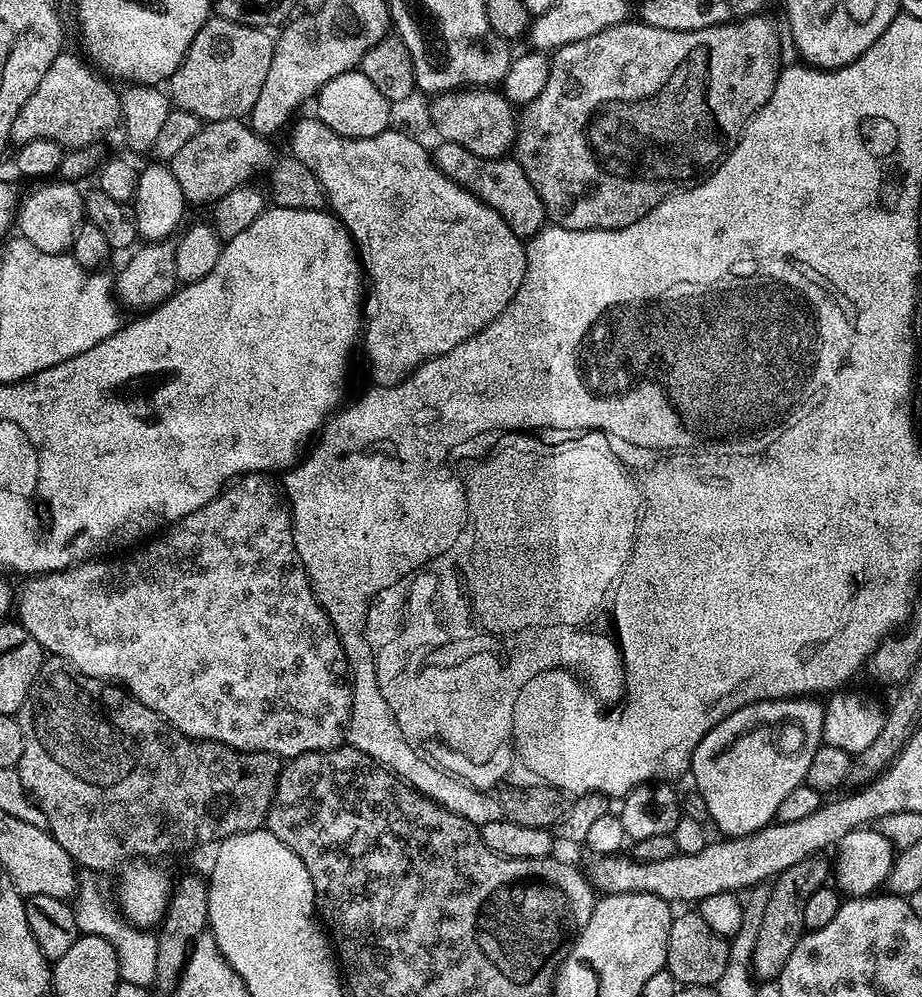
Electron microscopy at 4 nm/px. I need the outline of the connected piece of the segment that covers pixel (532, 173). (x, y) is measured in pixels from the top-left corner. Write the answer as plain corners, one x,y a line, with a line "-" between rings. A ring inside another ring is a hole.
755,14
733,20
730,24
685,32
658,30
658,26
650,26
643,22
625,22
610,26
590,38
582,38
582,42
570,42
555,49
548,62
548,77
542,86
542,92
534,98
534,102
523,105
519,113
514,139
514,159
522,166
526,178
530,180
530,186
534,186
538,198
542,200
545,217
555,227
566,230
585,232
625,228
638,222
638,218
650,214
650,210
654,210
654,206
658,206
658,202
662,202
670,194
680,192
684,188
693,188
695,184
712,175
712,171
734,150
749,120
768,101
770,94
774,94
776,79
780,76
782,67
780,36
765,16

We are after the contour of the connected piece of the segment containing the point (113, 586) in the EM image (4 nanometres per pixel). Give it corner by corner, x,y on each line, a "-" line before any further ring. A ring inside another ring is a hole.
249,474
243,477
239,482
225,487
224,491
221,492
219,496
215,496
209,504
202,506
198,510
194,510
194,514
186,514
186,518
182,518
174,524
167,525
163,531
153,535
147,542
141,543
139,546
125,551
123,553
124,557
122,557
121,560
112,560
116,558
89,558
81,563
72,565
70,568
64,568
61,572
45,572
43,574
29,575
27,579
25,579
28,581
25,582
24,589
22,589
21,592
19,589
18,592
18,612
20,608
18,623
36,639
45,653
65,660
65,662
72,665
72,667
77,668
82,674
93,676
99,680
115,682
119,687
125,689
128,695
135,698
138,702
142,702
142,706
154,710
160,717
167,720
169,724
175,726
178,731
192,737
194,740
216,740
219,744
225,744
226,746
237,748
243,752
272,752
281,758
301,756
307,752
325,752
331,748
341,747
341,745
345,743
348,720
352,716
352,686
350,683
348,659
344,657
342,642
338,638
338,634
334,630
334,626
330,622
326,610
316,600
316,595
310,586
306,570
298,558
296,547
294,546
294,534
292,533
292,513
286,503
285,497
282,495
281,489
278,487
277,481
275,484
272,480
275,479
268,474

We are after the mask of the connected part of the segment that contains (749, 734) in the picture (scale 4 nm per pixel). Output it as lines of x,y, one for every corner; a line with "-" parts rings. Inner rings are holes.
793,698
791,700
765,700
763,704
751,704
750,706
742,706
742,710
734,710
734,714
730,714
722,722
718,722
718,726
714,726
714,730
710,730
702,738
702,742
698,742
698,746
692,755
692,766
690,776
696,779
694,784
695,791
702,794
702,798
706,798
706,810
708,811
708,820
716,823
721,828
725,837
745,836
751,832
757,832
759,828
766,827
767,824
776,820
776,811
782,802
782,798
786,798
786,794
790,794
790,790
794,790
800,784
804,783
806,778
806,770
810,770
810,761
814,758
814,754
820,748
823,741
823,720
825,705
818,702
816,698

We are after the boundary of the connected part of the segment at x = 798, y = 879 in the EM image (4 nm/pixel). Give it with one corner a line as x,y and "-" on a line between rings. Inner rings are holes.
820,854
810,856
794,863
790,869
780,872
773,879
770,887
771,894
751,961
751,971
757,981
779,979
791,951
802,937
805,929
803,911
806,908
806,901
815,890
825,887
826,878
828,876
829,879
830,876
830,864
829,861
827,864
824,858

